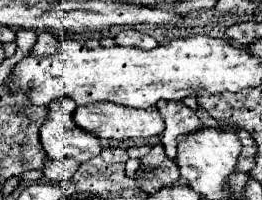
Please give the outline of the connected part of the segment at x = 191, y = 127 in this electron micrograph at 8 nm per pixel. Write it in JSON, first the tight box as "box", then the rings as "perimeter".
{"box":[157,101,203,161],"perimeter":[[[159,101],[157,109],[165,121],[165,131],[159,135],[161,145],[167,153],[167,157],[171,157],[171,161],[175,161],[177,139],[183,133],[195,133],[195,129],[203,129],[203,123],[197,117],[197,113],[193,109],[189,109],[183,101]]]}

